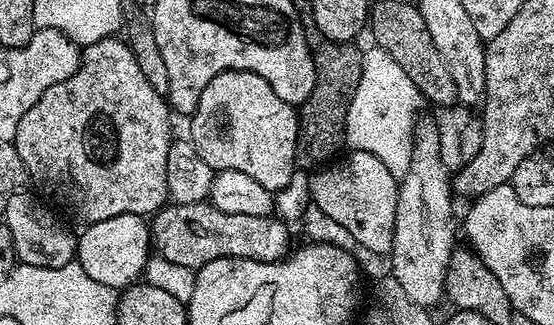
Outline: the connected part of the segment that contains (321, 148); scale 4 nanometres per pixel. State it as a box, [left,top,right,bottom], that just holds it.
[295,29,363,171]

